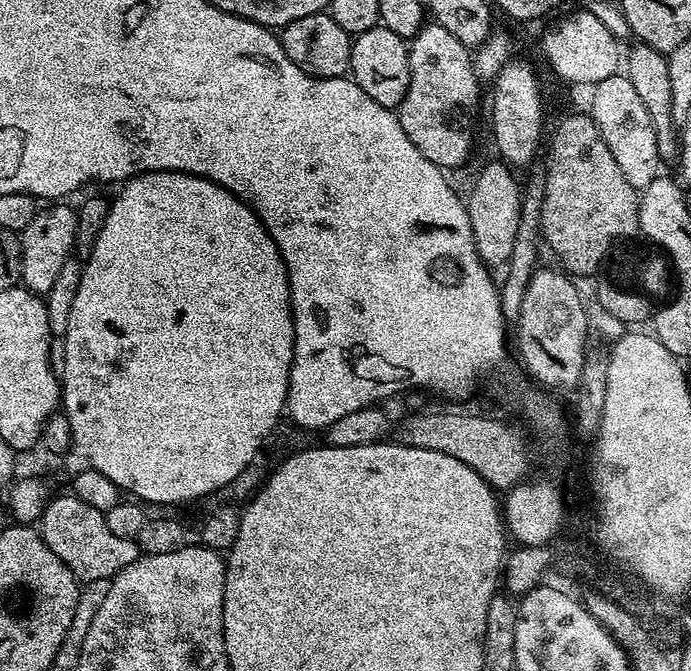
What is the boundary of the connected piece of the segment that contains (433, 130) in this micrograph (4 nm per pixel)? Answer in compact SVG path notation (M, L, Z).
M428 22L412 37L408 57L410 86L398 109L402 130L434 166L445 170L460 168L472 152L472 131L480 108L482 80L476 75L473 53L450 30Z

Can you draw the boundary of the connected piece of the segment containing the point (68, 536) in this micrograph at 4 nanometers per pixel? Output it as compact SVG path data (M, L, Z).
M53 495L44 507L44 513L38 521L38 531L44 537L46 546L62 558L64 565L76 575L77 581L111 581L130 562L138 559L138 545L135 539L119 536L108 525L109 517L94 506L82 502L76 495Z

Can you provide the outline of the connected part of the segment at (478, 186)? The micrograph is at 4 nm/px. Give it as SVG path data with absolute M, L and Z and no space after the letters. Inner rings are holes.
M495 163L486 165L473 182L472 193L466 196L466 207L478 254L489 266L504 266L511 258L514 238L517 237L522 184L520 180L516 181L517 173L509 165Z

